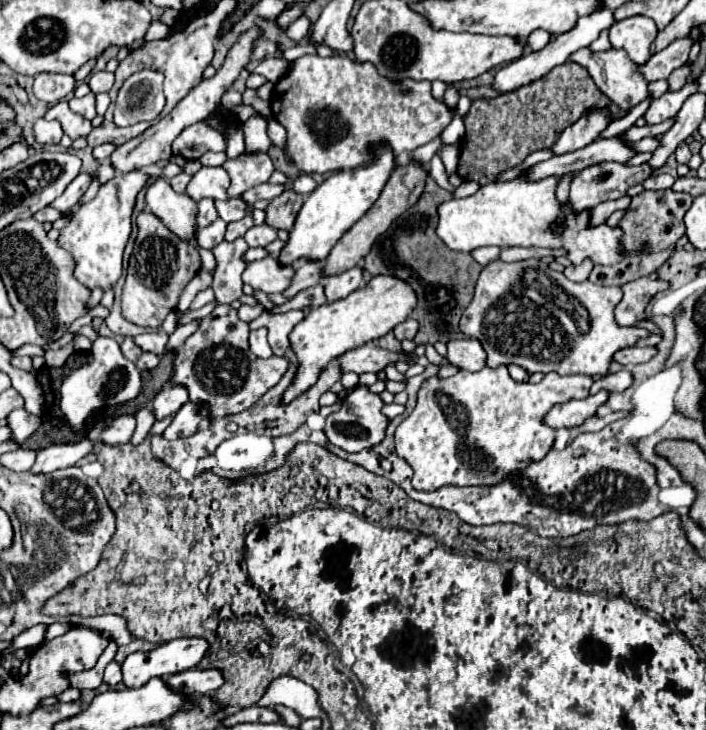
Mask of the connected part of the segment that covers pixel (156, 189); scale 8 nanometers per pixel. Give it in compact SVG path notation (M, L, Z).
M157 178L149 188L147 188L147 208L179 238L191 240L199 226L195 226L195 214L197 214L197 204L185 196L177 194L169 182L163 178Z

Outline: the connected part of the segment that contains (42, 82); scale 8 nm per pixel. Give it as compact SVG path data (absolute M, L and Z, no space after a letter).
M43 72L35 76L33 94L51 106L63 100L69 92L73 92L73 88L75 88L75 80L71 74L45 74Z

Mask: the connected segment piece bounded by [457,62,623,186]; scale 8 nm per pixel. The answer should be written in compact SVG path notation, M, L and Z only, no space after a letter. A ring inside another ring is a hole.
M573 62L555 66L541 80L521 86L511 94L473 100L471 110L463 116L465 134L461 138L457 174L463 180L475 180L479 186L485 186L501 172L523 164L531 152L551 148L567 126L575 124L583 112L595 106L609 106L613 118L623 116L623 112L595 86L587 70Z

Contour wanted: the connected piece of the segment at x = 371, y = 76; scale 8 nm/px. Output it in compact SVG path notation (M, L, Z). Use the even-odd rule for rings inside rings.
M301 56L295 60L291 72L287 72L273 88L271 110L275 120L289 130L289 154L295 160L297 168L313 174L313 172L335 172L349 170L357 166L365 166L371 162L371 146L379 142L387 142L395 154L411 152L421 144L437 138L443 128L453 120L455 112L445 104L445 100L437 100L431 94L429 82L391 82L383 78L371 62L357 62L347 56Z

